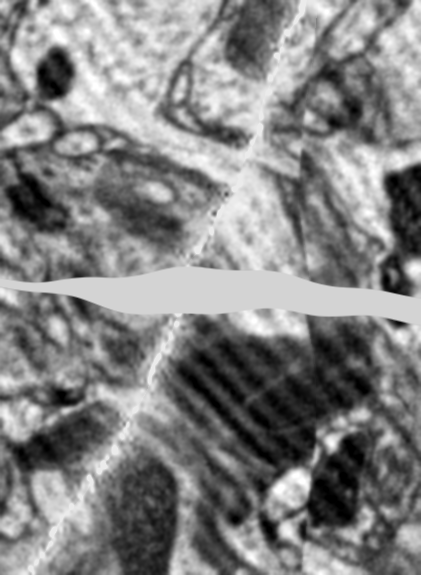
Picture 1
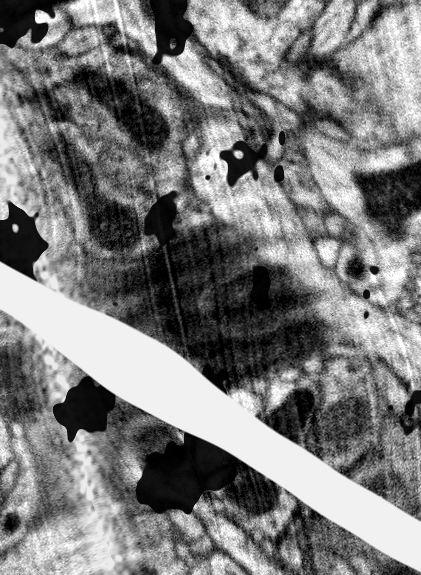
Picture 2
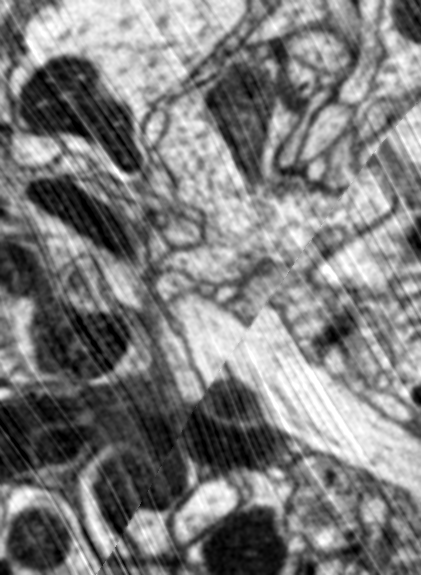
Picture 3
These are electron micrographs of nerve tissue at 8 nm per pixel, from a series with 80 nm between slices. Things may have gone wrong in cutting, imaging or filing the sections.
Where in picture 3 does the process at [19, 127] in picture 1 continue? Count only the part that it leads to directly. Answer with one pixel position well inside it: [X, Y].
[26, 150]

